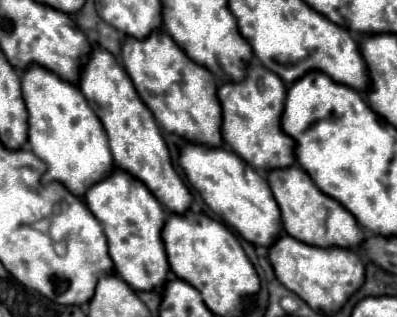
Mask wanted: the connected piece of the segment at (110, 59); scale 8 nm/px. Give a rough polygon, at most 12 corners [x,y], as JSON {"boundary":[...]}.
{"boundary":[[95,48],[79,88],[115,166],[167,212],[193,196],[151,110],[115,56]]}

